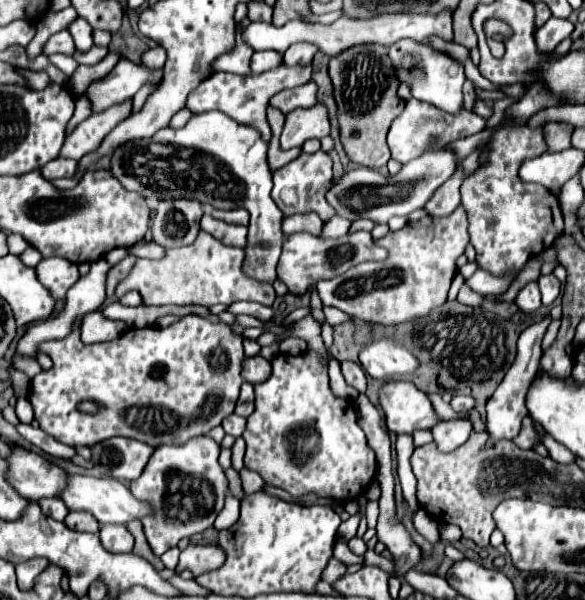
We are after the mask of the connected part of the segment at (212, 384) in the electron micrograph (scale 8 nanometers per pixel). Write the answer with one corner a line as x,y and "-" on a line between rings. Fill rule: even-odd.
183,316
181,320
173,322
167,328
131,328
127,330
123,336
119,336
117,340
111,342
99,342
99,344
83,344
79,340
79,324
75,326
75,330
63,338
63,340
53,340
53,344
47,344
47,354
53,360
53,368
47,372
37,374
31,380
31,392
29,392
29,402
33,404
35,410
35,420
39,422
39,426
51,434
53,438
57,438
59,442
67,444
67,446
93,446
97,442
103,442
111,436
127,436
127,438
135,438
141,440
153,448
161,446
161,444
185,444
189,438
207,434
211,428
219,426
223,422
225,416
229,416
235,408
237,396
239,396
239,388
243,384
241,378
241,362
245,358
243,354
243,346
241,346
243,338
237,336
235,332
231,332
231,328
225,322
209,322
207,318
199,318
199,316

